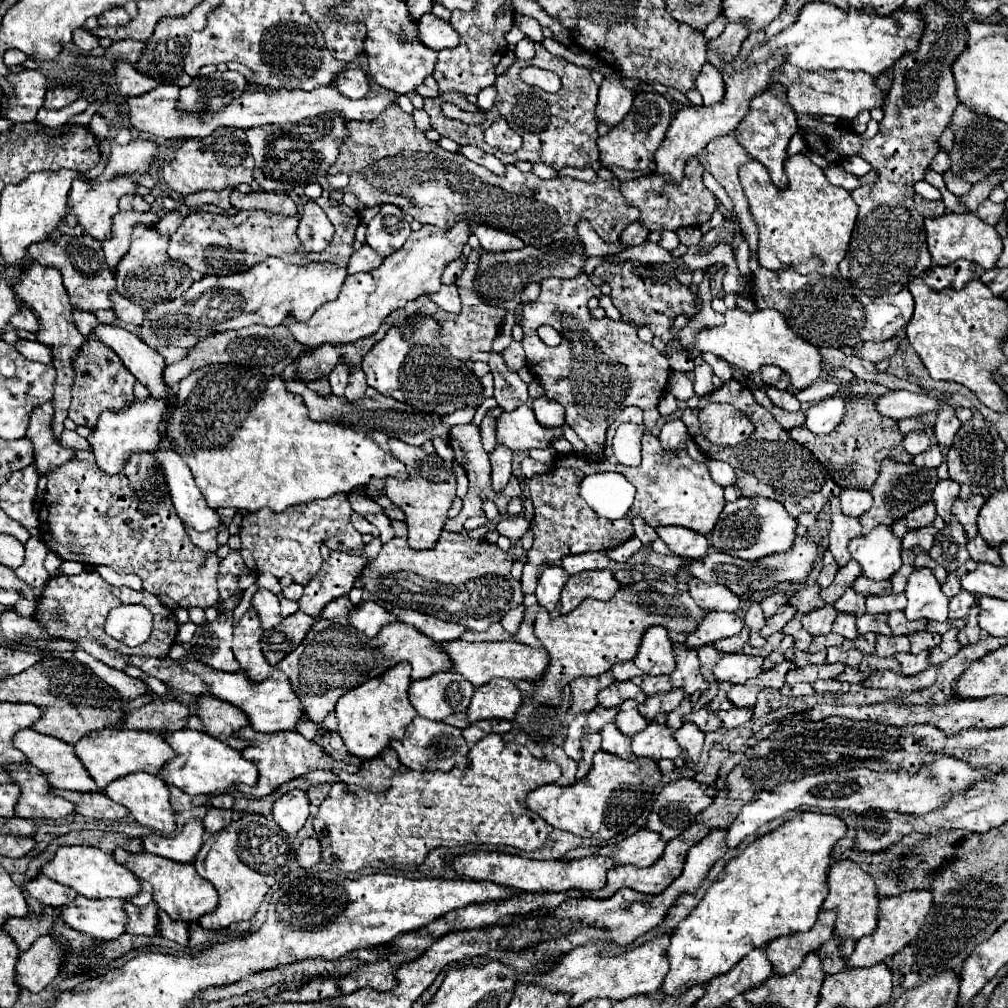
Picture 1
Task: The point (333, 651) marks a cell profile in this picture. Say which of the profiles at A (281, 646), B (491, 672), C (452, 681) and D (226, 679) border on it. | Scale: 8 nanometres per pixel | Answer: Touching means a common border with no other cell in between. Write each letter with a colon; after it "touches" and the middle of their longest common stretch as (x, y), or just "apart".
A: touches (297, 645)
B: touches (447, 655)
C: touches (432, 674)
D: touches (291, 688)

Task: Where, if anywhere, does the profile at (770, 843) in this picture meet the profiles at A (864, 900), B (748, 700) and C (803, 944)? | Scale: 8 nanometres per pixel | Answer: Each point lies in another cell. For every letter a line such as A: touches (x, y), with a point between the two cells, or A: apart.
A: touches (827, 885)
B: apart
C: touches (797, 931)

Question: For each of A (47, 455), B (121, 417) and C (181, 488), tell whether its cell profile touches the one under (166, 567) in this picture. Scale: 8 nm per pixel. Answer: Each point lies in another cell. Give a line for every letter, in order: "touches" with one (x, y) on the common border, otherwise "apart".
A: touches (62, 464)
B: touches (123, 465)
C: touches (167, 489)

